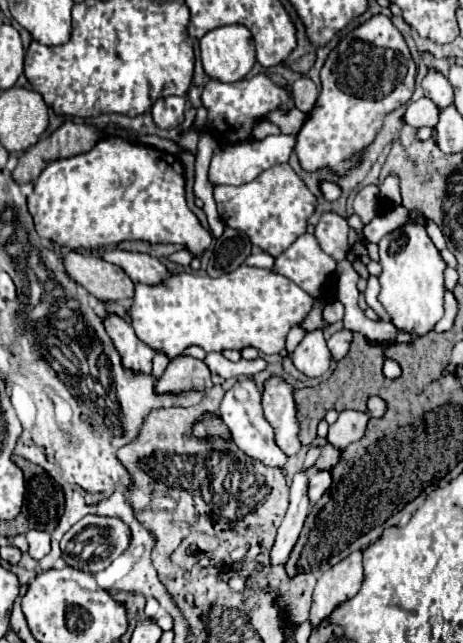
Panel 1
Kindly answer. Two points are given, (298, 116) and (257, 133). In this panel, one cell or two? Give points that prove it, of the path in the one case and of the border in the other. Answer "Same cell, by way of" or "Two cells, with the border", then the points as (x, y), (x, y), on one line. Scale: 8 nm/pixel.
Two cells, with the border (266, 118), (268, 121), (274, 123), (274, 125), (280, 127), (280, 131), (282, 131), (282, 133)

